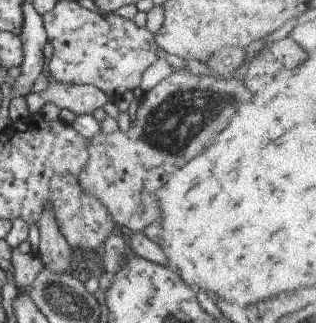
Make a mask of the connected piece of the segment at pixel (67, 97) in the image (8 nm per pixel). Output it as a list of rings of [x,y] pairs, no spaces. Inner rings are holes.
[[[50,78],[49,81],[49,85],[41,93],[29,93],[24,96],[29,114],[37,114],[45,103],[53,103],[59,108],[69,109],[77,116],[91,114],[109,99],[92,85],[67,85]]]

